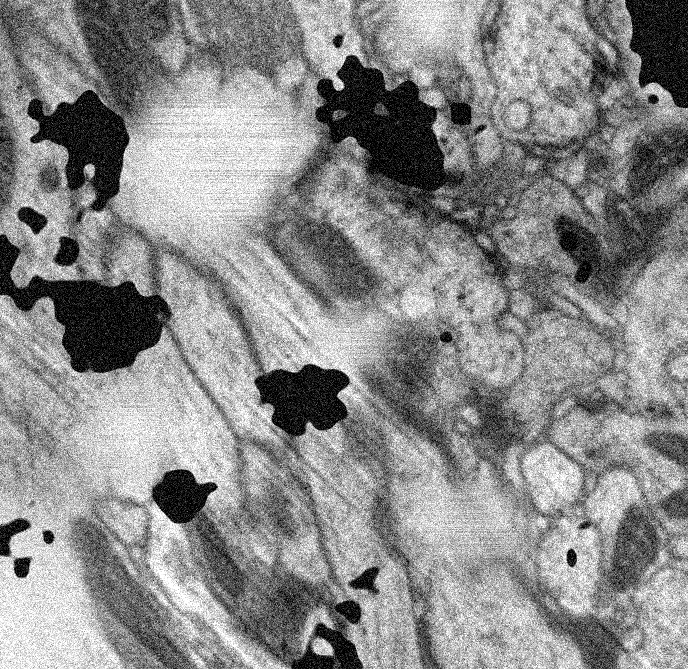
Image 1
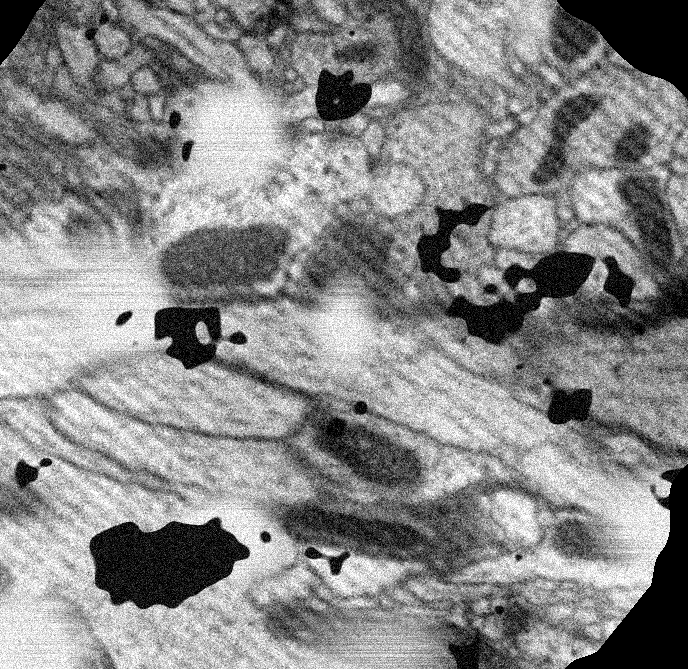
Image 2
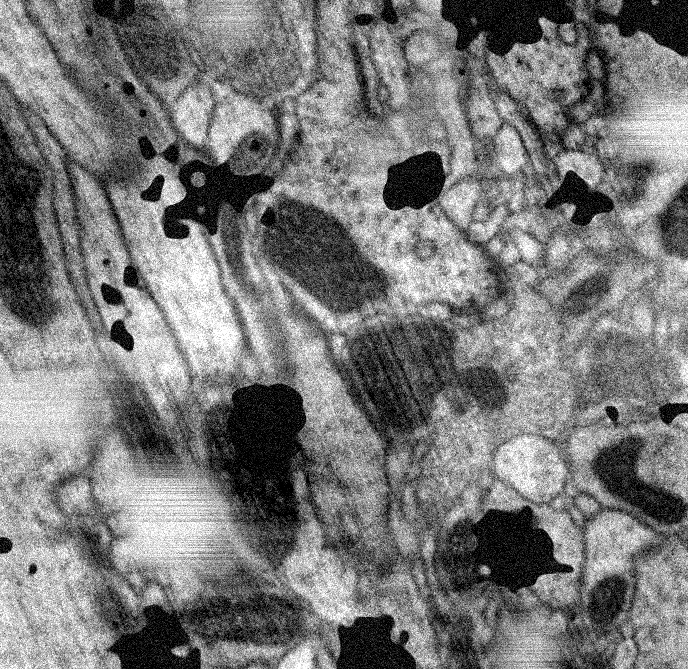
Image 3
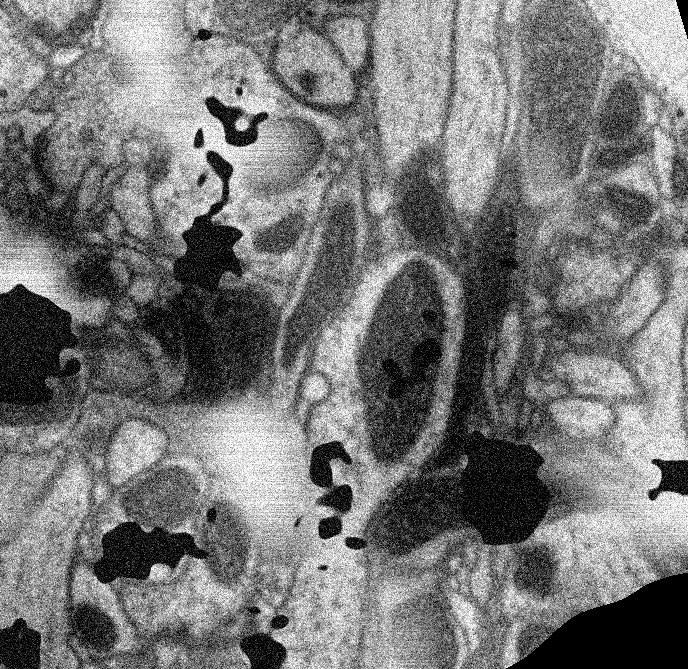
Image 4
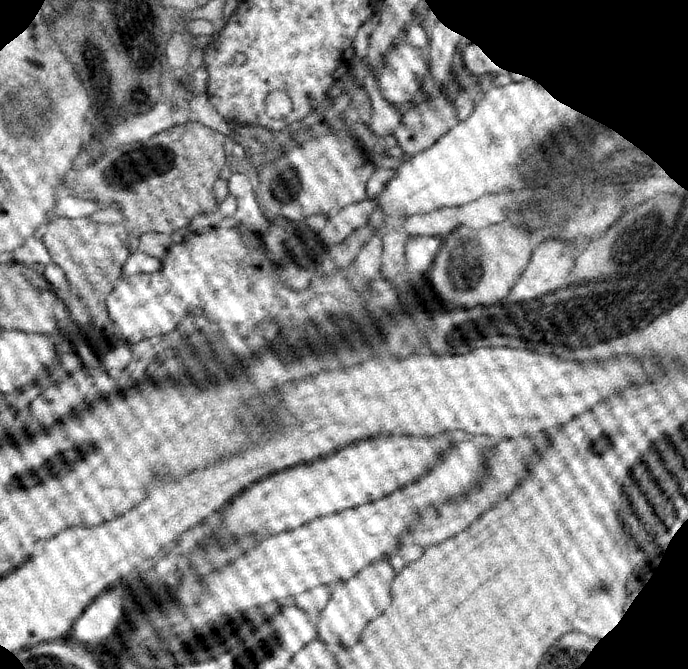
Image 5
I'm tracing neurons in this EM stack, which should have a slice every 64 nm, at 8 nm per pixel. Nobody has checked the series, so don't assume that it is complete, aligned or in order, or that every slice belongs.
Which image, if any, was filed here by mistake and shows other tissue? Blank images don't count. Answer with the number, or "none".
none

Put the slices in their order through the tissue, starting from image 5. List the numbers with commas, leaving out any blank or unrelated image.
5, 1, 2, 3, 4

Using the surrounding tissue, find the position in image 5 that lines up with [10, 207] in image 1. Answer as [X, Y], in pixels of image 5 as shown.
[610, 495]

